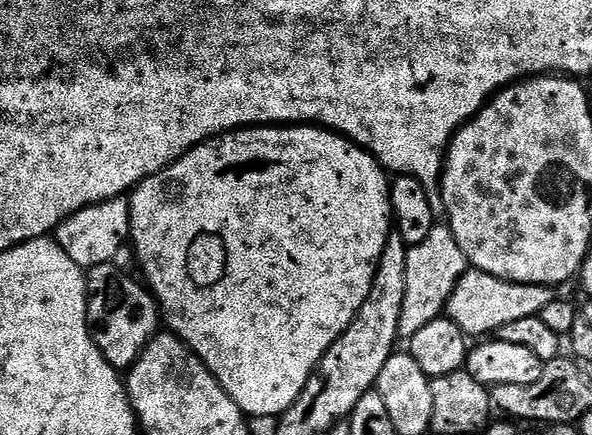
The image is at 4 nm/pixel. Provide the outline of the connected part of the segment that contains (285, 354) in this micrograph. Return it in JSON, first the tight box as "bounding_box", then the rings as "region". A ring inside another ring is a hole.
{"bounding_box":[130,123,393,419],"region":[[[296,123],[286,127],[248,127],[246,129],[237,129],[230,133],[221,133],[218,137],[213,137],[209,141],[202,141],[195,148],[183,154],[179,160],[174,161],[172,165],[163,169],[159,173],[147,177],[140,185],[135,186],[130,194],[131,202],[131,236],[130,244],[135,244],[135,257],[139,260],[139,265],[143,268],[145,284],[151,290],[156,301],[159,302],[162,320],[165,322],[166,328],[184,341],[192,351],[199,356],[205,364],[207,370],[221,383],[221,387],[233,399],[233,403],[237,403],[237,407],[248,418],[251,417],[272,417],[278,419],[283,416],[283,412],[289,407],[293,407],[293,403],[297,403],[297,399],[301,395],[301,391],[305,387],[305,383],[311,378],[319,361],[325,355],[325,351],[329,351],[331,344],[338,339],[341,334],[347,330],[349,323],[357,315],[357,311],[361,307],[361,303],[365,303],[365,299],[369,295],[369,287],[373,287],[373,275],[377,271],[377,263],[381,259],[381,251],[385,251],[385,243],[391,238],[393,232],[393,218],[391,215],[391,181],[387,177],[388,170],[380,165],[376,157],[372,153],[368,153],[366,149],[362,149],[355,142],[350,141],[343,134],[334,132],[330,129],[316,127],[314,125],[305,125]]]}

